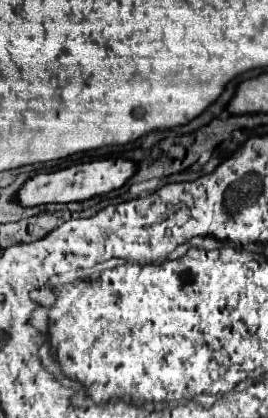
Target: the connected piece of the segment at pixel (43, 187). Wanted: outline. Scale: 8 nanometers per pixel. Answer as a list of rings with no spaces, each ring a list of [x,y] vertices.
[[[102,159],[102,161],[70,165],[68,169],[54,171],[54,173],[42,173],[42,175],[36,175],[30,181],[26,181],[18,193],[18,201],[26,207],[36,207],[36,205],[44,205],[44,203],[86,201],[96,195],[104,195],[114,189],[120,189],[136,173],[136,169],[138,169],[138,165],[128,159]]]

